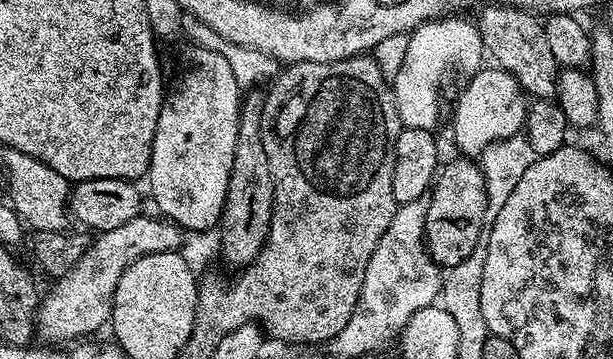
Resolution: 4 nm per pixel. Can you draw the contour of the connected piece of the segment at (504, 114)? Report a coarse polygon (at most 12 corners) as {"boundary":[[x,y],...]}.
{"boundary":[[498,67],[480,68],[453,111],[462,156],[518,136],[527,99]]}

